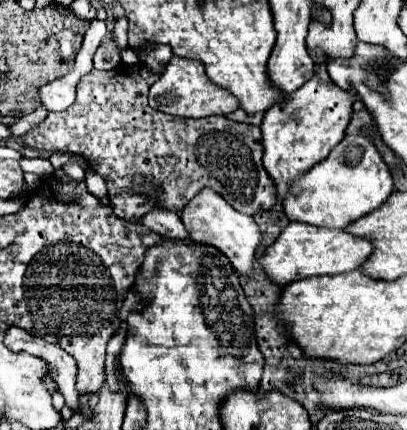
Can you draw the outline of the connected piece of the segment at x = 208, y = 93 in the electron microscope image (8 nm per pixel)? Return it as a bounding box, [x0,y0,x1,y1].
[149,57,239,117]

